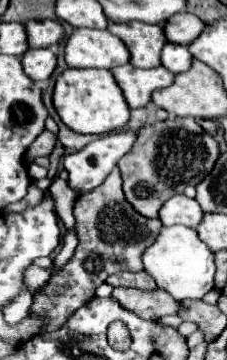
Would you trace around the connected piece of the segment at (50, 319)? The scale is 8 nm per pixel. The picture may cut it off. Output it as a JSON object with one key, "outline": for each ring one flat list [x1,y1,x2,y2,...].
{"outline":[[117,167,99,187,95,187,95,191,77,197,73,215,77,221,75,229,79,235,79,245,73,257,51,275,49,283,43,289,33,293,31,311,47,319,43,331,55,331,65,325,65,321,79,307,87,305,89,299,93,299,95,289,105,283,109,275,121,271,143,271,141,253,155,241,161,229,159,219,145,219,127,203,121,191,121,171]]}

